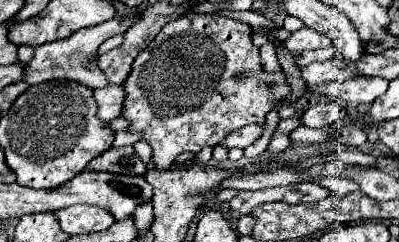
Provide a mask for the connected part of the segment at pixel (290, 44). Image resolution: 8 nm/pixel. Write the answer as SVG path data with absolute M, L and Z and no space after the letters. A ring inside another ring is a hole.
M303 27L295 33L291 33L291 37L283 43L293 55L301 53L301 51L307 51L307 49L319 49L319 47L329 47L331 41L329 41L329 35L325 33L319 33L319 31L313 31L309 27Z

